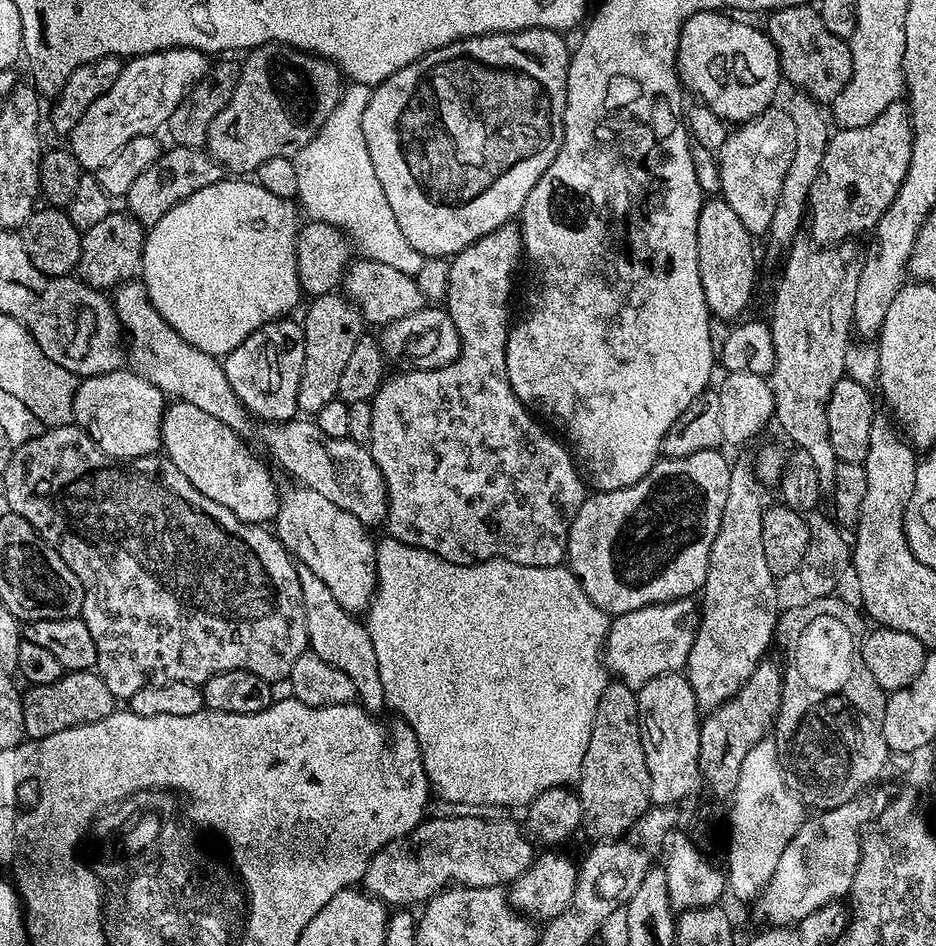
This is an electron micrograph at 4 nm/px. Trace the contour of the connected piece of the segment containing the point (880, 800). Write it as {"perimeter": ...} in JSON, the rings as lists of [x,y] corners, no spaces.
{"perimeter":[[[871,792],[855,796],[837,808],[817,811],[805,819],[803,826],[782,850],[774,866],[774,874],[770,874],[768,884],[754,901],[756,912],[765,920],[765,925],[799,924],[806,914],[814,914],[814,910],[851,893],[860,861],[862,837],[890,803],[889,797],[884,797],[880,792]]]}

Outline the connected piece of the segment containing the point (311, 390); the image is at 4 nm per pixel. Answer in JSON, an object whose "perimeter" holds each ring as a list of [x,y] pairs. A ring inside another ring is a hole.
{"perimeter":[[[339,291],[327,292],[315,297],[312,305],[302,315],[304,325],[304,357],[302,358],[302,378],[298,382],[297,409],[304,414],[314,414],[326,406],[326,402],[337,399],[338,382],[346,361],[354,346],[366,334],[366,321],[360,307],[353,304]]]}

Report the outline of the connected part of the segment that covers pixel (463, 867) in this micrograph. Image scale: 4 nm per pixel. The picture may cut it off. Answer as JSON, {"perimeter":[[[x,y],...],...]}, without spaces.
{"perimeter":[[[488,816],[425,819],[416,831],[409,832],[401,840],[390,841],[387,848],[374,854],[362,881],[363,891],[388,906],[412,906],[408,904],[427,902],[449,886],[507,886],[526,871],[534,859],[533,841],[521,828],[512,820],[491,820]]]}

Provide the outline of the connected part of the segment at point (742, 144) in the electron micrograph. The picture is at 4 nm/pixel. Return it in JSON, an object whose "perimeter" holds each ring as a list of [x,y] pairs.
{"perimeter":[[[770,106],[762,114],[752,120],[737,123],[724,138],[724,144],[718,153],[720,166],[719,195],[738,214],[742,226],[753,238],[760,238],[768,232],[770,222],[774,218],[774,206],[778,206],[778,194],[782,194],[782,182],[786,178],[786,170],[790,170],[790,162],[794,158],[794,122],[791,111],[787,107]]]}

